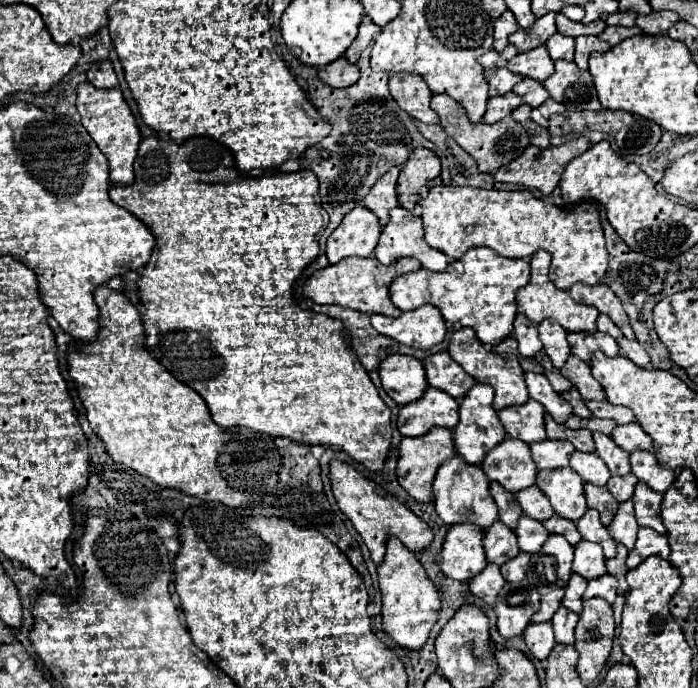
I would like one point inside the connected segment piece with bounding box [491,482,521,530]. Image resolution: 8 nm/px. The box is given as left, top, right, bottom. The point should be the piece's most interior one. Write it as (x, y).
(509, 510)

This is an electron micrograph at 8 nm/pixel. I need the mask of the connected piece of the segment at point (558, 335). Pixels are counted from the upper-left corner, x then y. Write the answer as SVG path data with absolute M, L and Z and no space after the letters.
M553 320L541 322L537 326L537 330L539 330L539 338L543 342L543 348L545 348L547 356L551 358L553 366L561 368L567 362L569 354L571 354L569 342L567 342L567 332Z

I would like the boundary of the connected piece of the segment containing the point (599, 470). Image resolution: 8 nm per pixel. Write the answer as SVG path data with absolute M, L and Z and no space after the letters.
M573 452L571 468L581 476L583 482L589 482L589 484L595 484L595 486L605 486L609 476L611 476L605 462L597 454Z

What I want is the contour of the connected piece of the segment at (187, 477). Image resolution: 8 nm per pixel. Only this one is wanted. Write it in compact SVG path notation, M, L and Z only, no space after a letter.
M107 286L95 290L95 302L101 310L97 344L71 344L67 360L87 420L93 432L103 440L113 462L129 466L161 488L175 488L201 500L217 500L229 508L253 508L255 504L261 504L269 490L279 482L281 454L275 440L269 434L257 434L245 428L219 428L213 422L205 400L193 388L179 382L145 350L145 330L139 310L121 292L109 290Z

